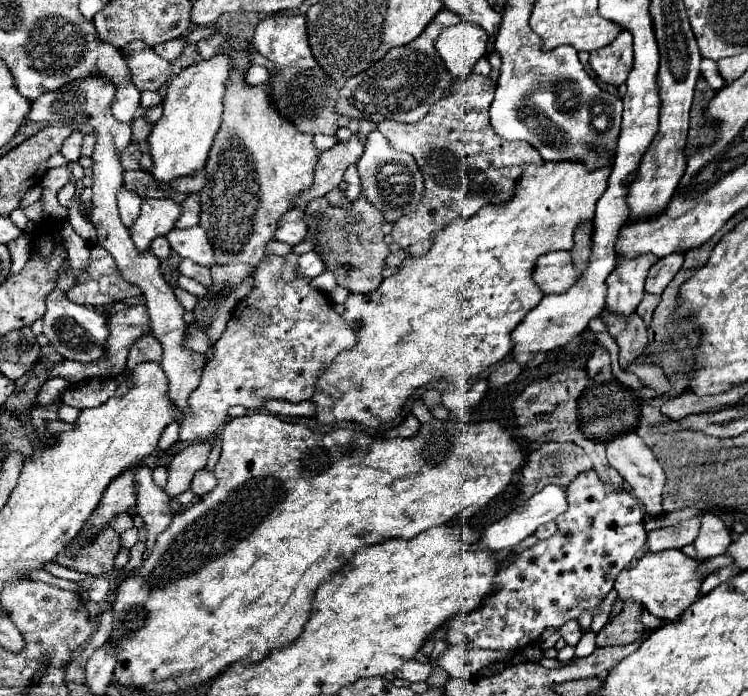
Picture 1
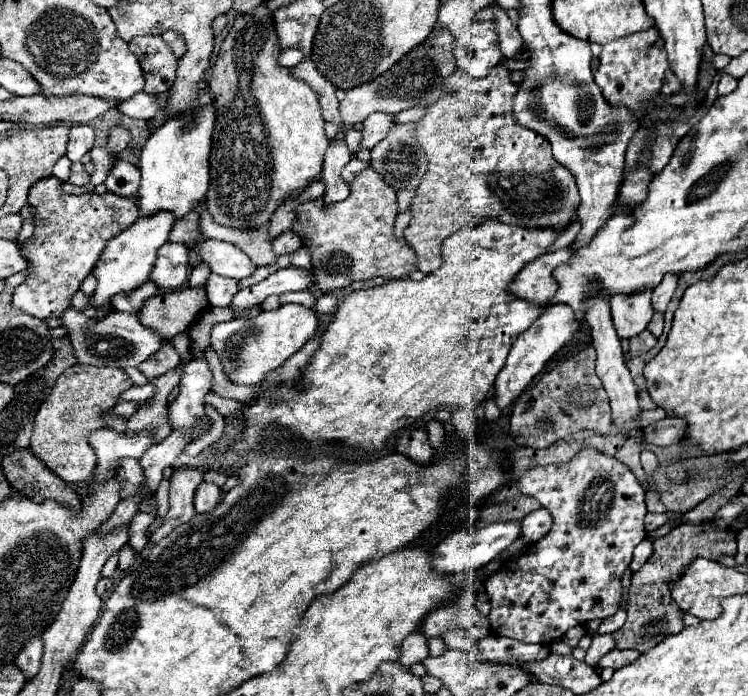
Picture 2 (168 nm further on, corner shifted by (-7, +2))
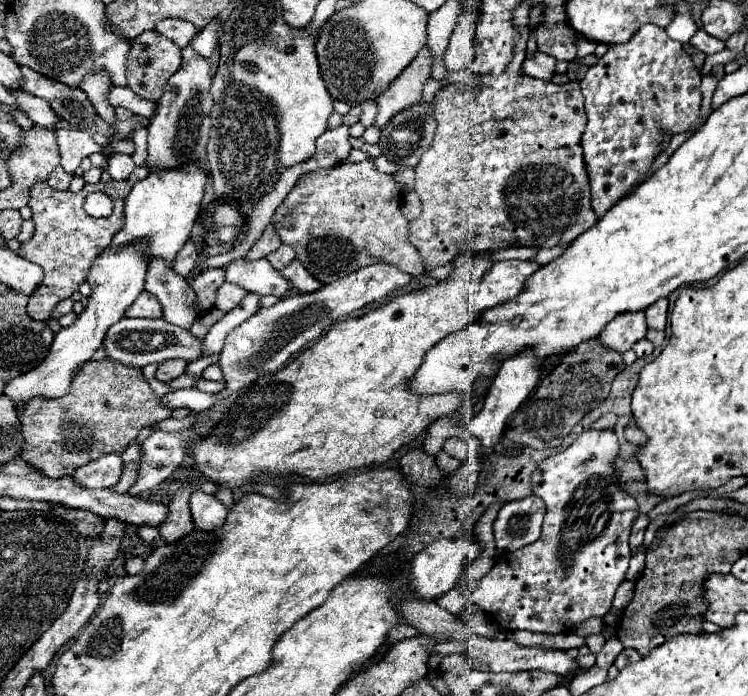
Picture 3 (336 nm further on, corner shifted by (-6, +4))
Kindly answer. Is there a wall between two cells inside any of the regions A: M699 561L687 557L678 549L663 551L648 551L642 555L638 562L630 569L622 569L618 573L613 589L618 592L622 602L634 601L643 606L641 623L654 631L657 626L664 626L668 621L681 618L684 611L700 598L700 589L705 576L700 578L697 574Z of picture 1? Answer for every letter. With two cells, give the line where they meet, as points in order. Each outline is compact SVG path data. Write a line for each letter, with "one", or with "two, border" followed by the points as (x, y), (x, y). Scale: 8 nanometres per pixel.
A: two, border (644, 609), (656, 616), (667, 621)

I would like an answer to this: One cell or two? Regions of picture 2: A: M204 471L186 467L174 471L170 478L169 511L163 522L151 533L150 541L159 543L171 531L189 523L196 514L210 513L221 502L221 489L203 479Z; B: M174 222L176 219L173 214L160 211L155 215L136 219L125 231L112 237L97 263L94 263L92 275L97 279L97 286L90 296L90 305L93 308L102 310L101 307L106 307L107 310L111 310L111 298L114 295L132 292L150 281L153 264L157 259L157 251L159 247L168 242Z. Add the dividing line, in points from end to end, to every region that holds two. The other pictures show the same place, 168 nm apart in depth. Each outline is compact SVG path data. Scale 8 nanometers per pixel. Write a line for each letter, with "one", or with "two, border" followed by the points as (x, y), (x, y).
A: two, border (203, 481), (196, 487), (193, 493), (193, 505), (196, 513)
B: one

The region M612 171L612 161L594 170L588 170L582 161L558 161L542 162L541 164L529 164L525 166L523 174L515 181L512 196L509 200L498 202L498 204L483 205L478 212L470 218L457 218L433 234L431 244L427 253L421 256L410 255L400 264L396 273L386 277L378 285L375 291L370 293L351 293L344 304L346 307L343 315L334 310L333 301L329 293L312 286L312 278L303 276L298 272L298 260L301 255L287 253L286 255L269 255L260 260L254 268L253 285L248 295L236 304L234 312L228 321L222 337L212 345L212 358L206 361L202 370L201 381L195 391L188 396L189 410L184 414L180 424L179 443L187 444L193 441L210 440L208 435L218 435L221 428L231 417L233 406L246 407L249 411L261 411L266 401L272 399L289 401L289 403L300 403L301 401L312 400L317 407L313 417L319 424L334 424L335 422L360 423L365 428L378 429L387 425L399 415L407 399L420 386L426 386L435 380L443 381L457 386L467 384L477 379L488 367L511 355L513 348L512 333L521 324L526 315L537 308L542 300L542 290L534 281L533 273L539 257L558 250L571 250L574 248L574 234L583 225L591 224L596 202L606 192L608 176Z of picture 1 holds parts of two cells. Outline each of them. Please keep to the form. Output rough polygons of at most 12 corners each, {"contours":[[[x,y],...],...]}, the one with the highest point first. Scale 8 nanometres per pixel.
{"contours":[[[612,161],[525,166],[433,234],[321,372],[319,424],[378,429],[511,355],[539,257],[574,248]],[[301,255],[254,268],[179,443],[300,403],[356,333]]]}

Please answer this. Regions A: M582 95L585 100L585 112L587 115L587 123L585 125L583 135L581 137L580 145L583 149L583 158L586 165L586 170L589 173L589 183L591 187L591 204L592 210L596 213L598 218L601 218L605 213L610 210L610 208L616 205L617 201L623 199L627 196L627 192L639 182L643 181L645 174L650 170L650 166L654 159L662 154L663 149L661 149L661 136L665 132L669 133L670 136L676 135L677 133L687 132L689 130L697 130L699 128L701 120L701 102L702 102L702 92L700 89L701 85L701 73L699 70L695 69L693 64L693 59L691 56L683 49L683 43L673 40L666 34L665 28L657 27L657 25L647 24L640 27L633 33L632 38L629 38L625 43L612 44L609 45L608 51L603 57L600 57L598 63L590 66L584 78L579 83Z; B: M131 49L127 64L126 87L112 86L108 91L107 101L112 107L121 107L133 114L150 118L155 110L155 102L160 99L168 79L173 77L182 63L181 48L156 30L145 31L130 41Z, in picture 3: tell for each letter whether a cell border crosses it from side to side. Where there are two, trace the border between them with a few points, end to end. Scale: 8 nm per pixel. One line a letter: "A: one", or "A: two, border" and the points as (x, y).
A: one
B: two, border (127, 86), (140, 96), (154, 102)

